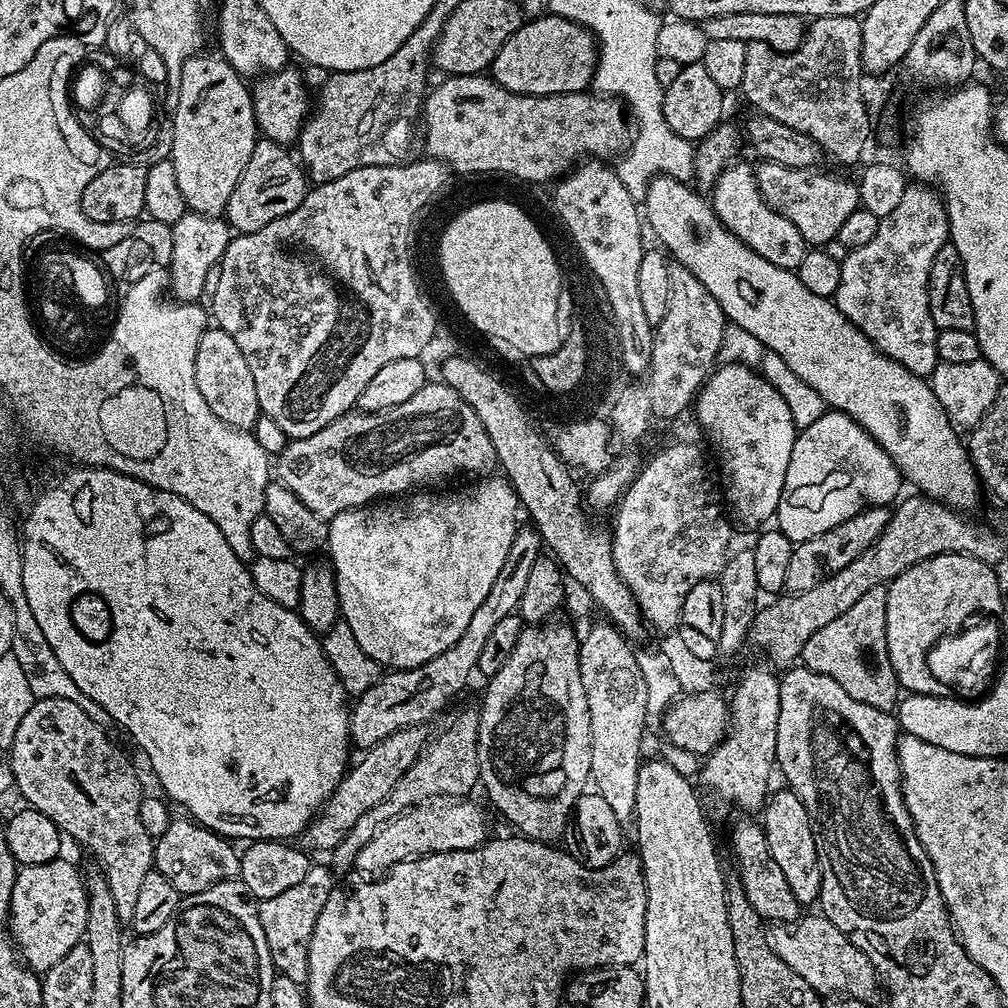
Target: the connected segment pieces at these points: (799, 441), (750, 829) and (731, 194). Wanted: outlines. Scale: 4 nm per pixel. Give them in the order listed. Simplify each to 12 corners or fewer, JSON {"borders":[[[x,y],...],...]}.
{"borders":[[[861,424],[799,429],[776,526],[794,544],[891,505],[902,473]],[[755,819],[732,828],[738,883],[772,924],[802,906]],[[753,165],[710,189],[716,216],[754,254],[795,270],[798,226],[765,202]]]}

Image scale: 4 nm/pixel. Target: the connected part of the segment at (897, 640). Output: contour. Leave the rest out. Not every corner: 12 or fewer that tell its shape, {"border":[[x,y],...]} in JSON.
{"border":[[938,554],[887,585],[905,693],[935,696],[944,636],[1004,608],[997,569]]}

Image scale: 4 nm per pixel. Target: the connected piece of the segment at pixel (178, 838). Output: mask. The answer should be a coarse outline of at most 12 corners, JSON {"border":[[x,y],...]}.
{"border":[[191,818],[155,837],[155,871],[181,897],[239,873],[233,841]]}

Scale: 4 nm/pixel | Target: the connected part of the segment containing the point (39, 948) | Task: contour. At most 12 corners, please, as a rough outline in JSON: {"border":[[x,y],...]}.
{"border":[[64,859],[23,865],[10,935],[49,972],[84,939],[85,877]]}

